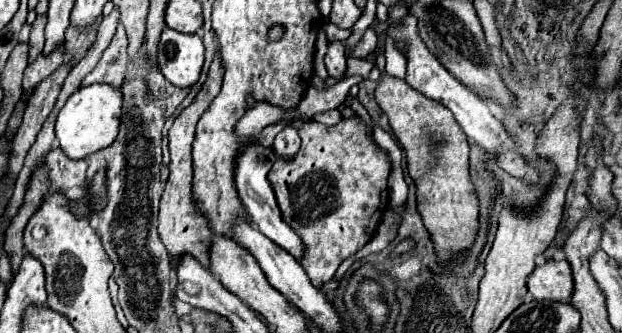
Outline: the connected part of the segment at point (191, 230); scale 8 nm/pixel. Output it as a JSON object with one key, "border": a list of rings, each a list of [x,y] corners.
{"border":[[[213,60],[209,74],[207,74],[207,82],[203,84],[201,92],[195,96],[193,104],[189,108],[185,108],[177,120],[173,122],[171,130],[169,130],[169,150],[171,150],[171,164],[169,164],[169,180],[165,186],[165,192],[161,196],[161,210],[159,210],[159,238],[163,242],[163,246],[167,248],[167,254],[171,256],[171,264],[177,266],[179,260],[189,254],[193,256],[197,262],[201,262],[203,268],[209,270],[209,242],[213,242],[213,232],[209,230],[209,222],[197,212],[195,204],[193,204],[193,196],[191,196],[191,180],[193,180],[193,162],[191,162],[191,144],[195,138],[195,126],[199,122],[199,118],[203,116],[203,112],[211,106],[213,98],[219,94],[219,86],[221,86],[221,76],[223,74],[223,66],[221,60]]]}

